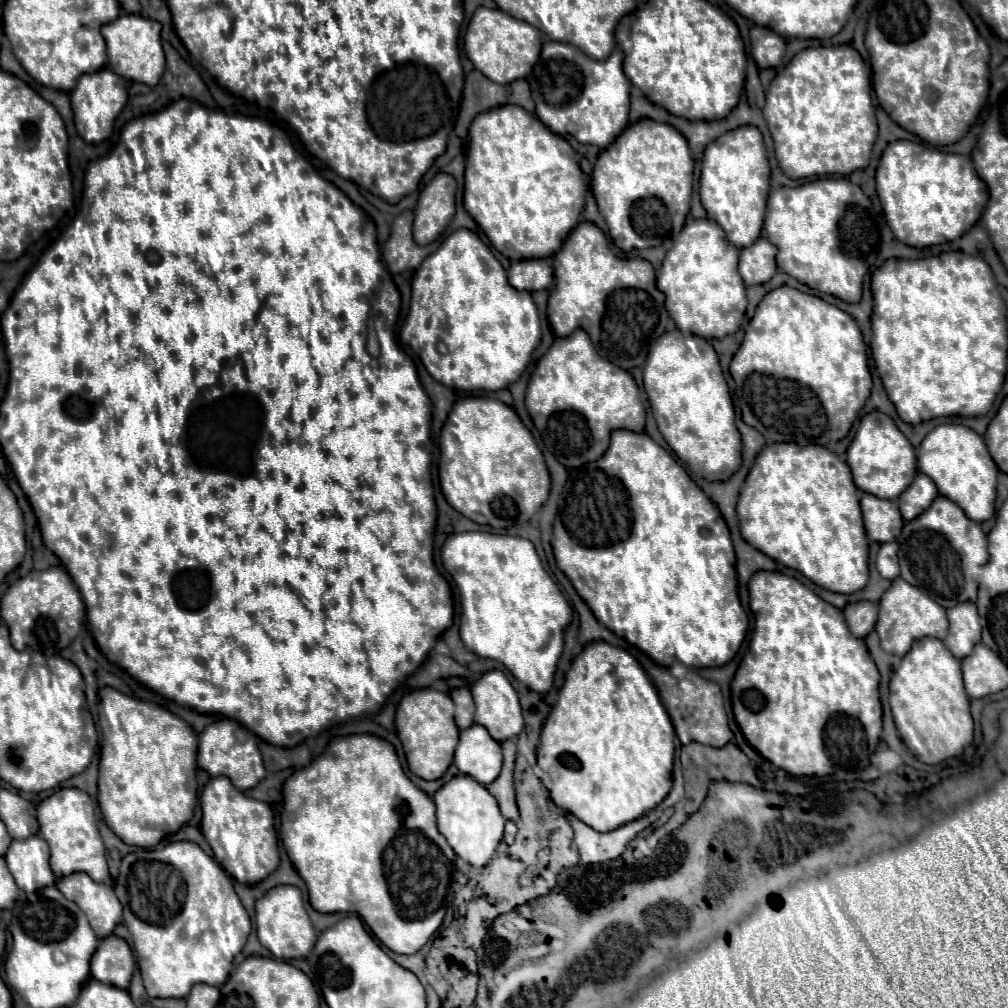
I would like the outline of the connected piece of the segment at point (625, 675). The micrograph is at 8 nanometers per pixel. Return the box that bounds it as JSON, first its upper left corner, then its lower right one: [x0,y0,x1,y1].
[538,641,674,831]

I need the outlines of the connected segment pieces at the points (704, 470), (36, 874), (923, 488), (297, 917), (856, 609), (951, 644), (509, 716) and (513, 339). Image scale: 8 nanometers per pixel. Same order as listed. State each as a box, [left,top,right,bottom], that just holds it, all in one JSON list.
[[644,329,740,481],[4,835,56,891],[898,473,938,521],[256,885,316,959],[844,601,878,637],[944,601,980,659],[470,669,524,743],[400,229,540,391]]

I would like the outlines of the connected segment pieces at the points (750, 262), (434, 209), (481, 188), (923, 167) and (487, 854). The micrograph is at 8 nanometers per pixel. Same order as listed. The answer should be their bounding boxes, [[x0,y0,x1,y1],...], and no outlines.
[[740,237,776,285],[414,173,456,245],[464,105,586,261],[876,141,988,247],[432,775,506,867]]

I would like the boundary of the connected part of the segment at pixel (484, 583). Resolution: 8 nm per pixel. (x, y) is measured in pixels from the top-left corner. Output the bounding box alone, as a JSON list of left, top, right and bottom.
[442,531,572,693]

